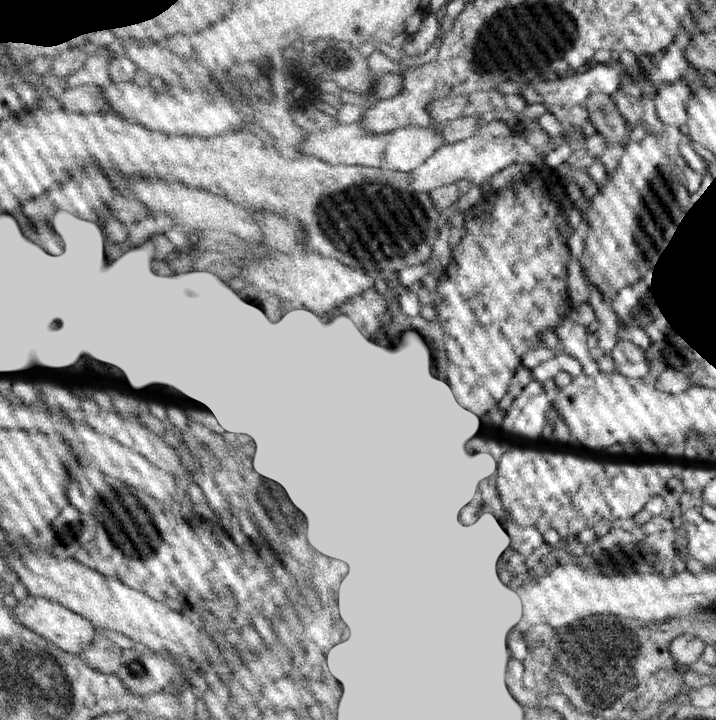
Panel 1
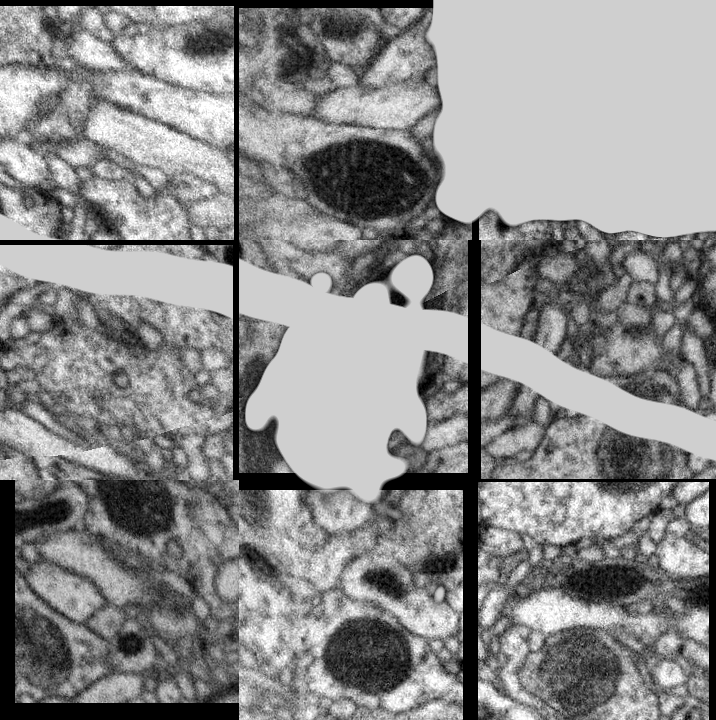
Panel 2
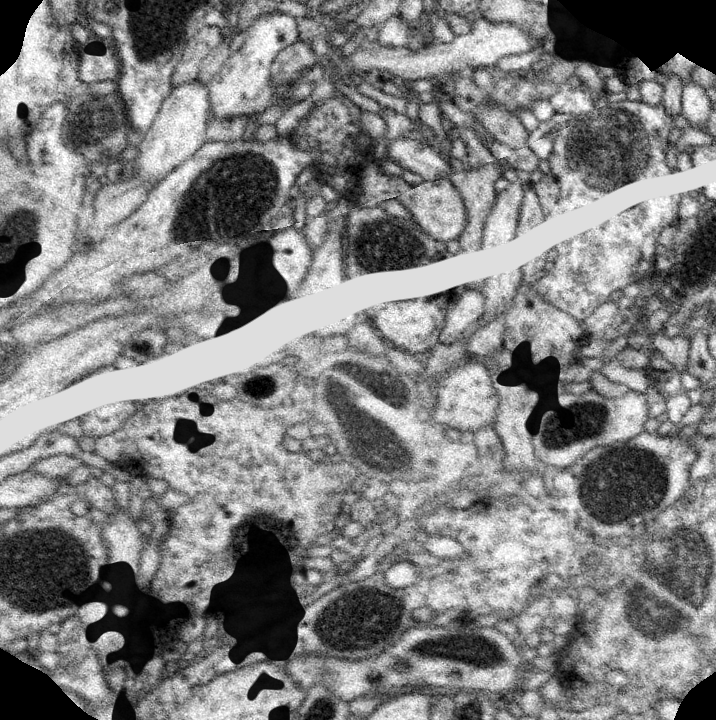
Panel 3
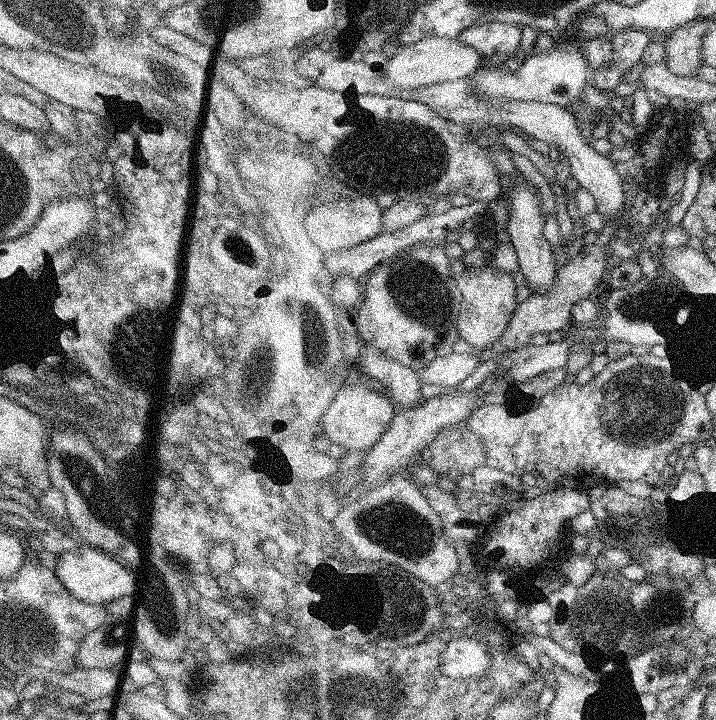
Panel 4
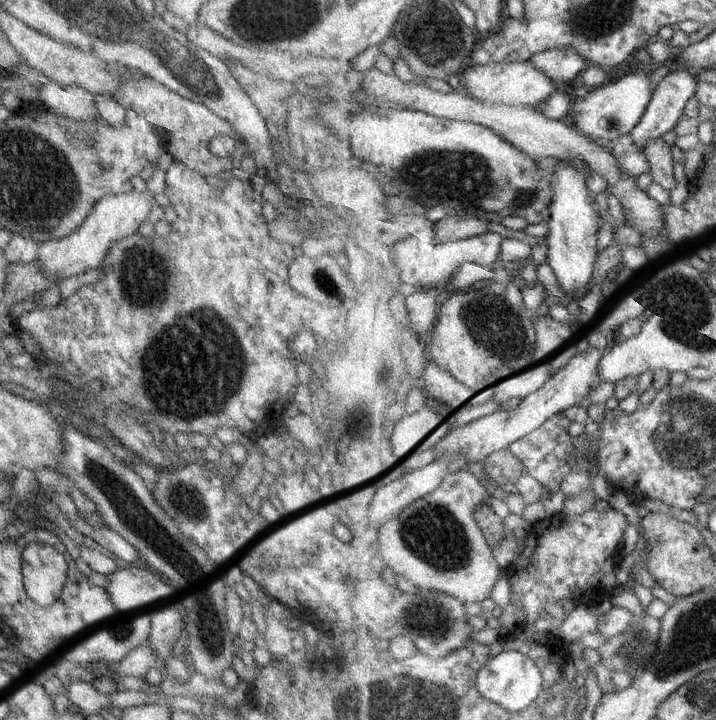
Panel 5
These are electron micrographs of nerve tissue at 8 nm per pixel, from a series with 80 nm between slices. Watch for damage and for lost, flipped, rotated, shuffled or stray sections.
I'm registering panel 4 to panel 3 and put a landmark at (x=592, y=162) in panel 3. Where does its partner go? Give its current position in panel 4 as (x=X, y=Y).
(x=620, y=401)

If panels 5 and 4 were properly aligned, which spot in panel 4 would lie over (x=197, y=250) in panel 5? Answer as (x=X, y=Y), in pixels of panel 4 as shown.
(x=146, y=237)

